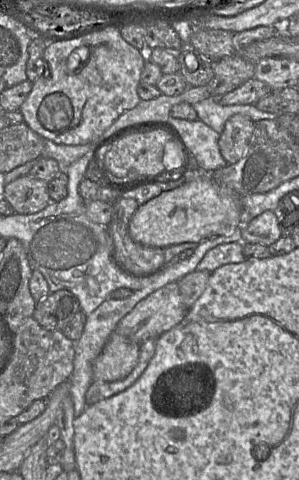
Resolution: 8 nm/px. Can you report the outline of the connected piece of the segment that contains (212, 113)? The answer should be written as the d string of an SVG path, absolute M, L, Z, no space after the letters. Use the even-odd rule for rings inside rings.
M214 97L201 100L192 106L198 119L218 133L223 131L226 121L234 114L245 115L254 122L265 119L276 120L278 116L259 110L255 104L222 105Z

